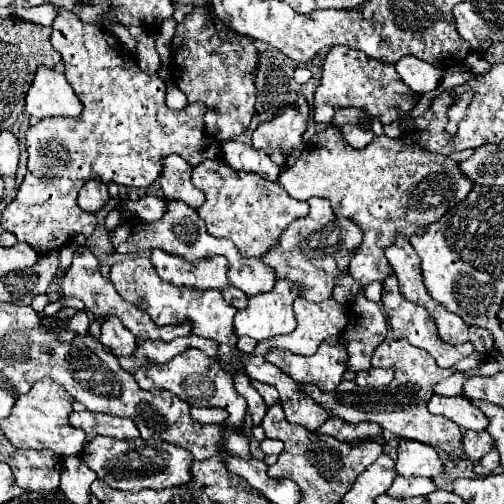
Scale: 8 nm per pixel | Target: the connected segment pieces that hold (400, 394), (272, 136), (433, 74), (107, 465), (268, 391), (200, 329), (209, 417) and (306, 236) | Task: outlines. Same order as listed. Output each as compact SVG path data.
M385 340L373 352L371 366L373 368L391 368L397 376L393 378L393 382L387 388L359 388L359 386L355 386L355 382L343 380L331 392L321 392L317 386L305 384L305 382L297 382L297 390L299 390L299 394L315 400L315 404L329 410L331 418L341 418L351 424L375 422L395 436L425 442L425 444L431 444L433 448L443 450L447 454L447 458L453 462L465 460L463 430L455 422L433 416L427 410L427 402L433 396L435 384L445 380L447 376L451 376L453 370L439 368L435 358L431 358L425 350L419 350L417 346L409 344L407 340Z
M298 104L288 106L284 112L253 132L253 146L265 150L281 168L289 168L305 150L303 134L309 112L298 112Z
M403 56L395 66L397 66L397 72L403 78L403 82L407 82L419 94L435 90L443 78L441 68L431 66L429 62L423 62L413 56Z
M99 436L85 446L81 458L99 476L99 480L107 482L117 490L129 490L129 492L139 492L143 488L165 490L173 486L183 486L191 480L193 454L181 446L167 444L163 440L143 440L143 438L115 440Z
M250 378L251 385L259 392L268 407L280 402L278 391L270 385Z
M129 258L123 262L117 262L111 266L113 286L121 298L135 304L139 310L145 310L151 320L157 326L177 326L183 322L189 322L193 326L193 334L201 338L209 338L217 342L217 358L225 362L227 366L233 364L233 352L237 350L237 334L233 326L233 316L237 314L237 308L227 304L219 290L187 290L173 286L171 282L165 282L157 276L153 264L149 258Z
M194 407L190 408L190 413L197 422L201 420L203 424L221 424L225 422L229 414L222 408Z
M309 198L307 218L287 226L279 242L279 250L271 250L263 262L269 262L277 278L301 282L301 298L307 298L309 302L321 302L333 294L337 276L349 270L349 260L355 256L355 250L361 246L361 242L363 232L351 218L337 218L325 198Z

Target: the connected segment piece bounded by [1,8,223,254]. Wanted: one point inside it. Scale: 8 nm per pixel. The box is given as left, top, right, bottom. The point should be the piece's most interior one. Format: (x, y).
(125, 130)

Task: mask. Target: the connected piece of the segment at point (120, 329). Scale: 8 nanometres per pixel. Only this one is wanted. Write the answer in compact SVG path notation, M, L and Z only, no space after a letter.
M113 316L103 322L99 340L115 356L127 356L131 350L135 350L135 336Z

